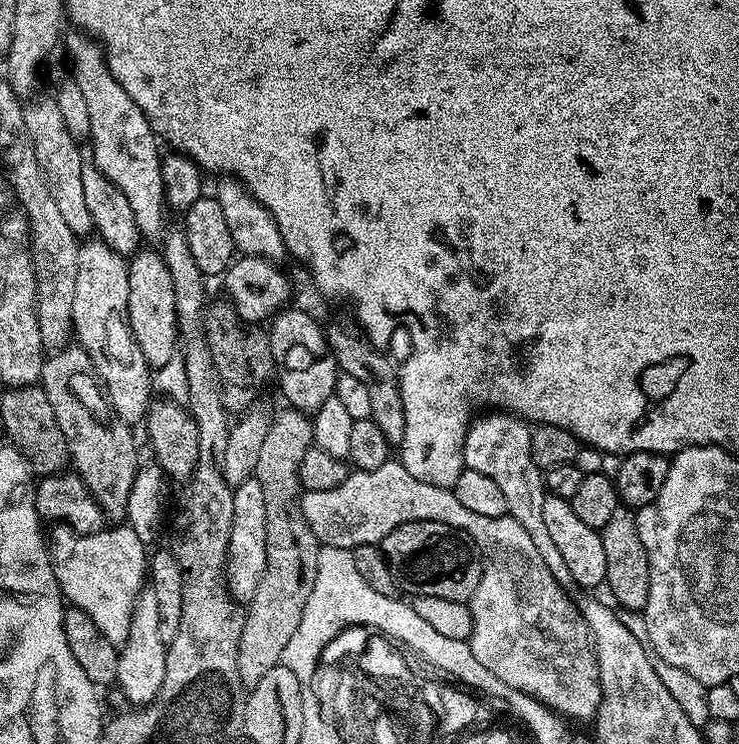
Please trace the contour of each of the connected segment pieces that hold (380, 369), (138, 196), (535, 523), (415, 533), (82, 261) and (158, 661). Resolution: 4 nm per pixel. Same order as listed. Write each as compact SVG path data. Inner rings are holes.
M355 323L327 325L328 345L336 356L336 366L340 372L362 378L366 382L366 391L370 393L370 418L386 434L389 445L399 446L406 434L406 410L402 410L402 394L397 369L383 356L377 345L371 344L367 336Z
M71 31L63 33L62 48L72 55L70 76L78 82L90 113L90 158L96 163L98 170L102 170L102 174L106 174L106 178L110 178L110 182L114 182L130 202L130 210L134 210L134 222L138 222L141 237L159 237L165 231L166 205L160 169L162 152L161 149L156 149L158 137L152 131L152 124L146 114L142 114L138 102L134 102L134 98L130 98L130 94L122 90L118 78L110 74L103 47L87 32Z
M492 410L487 414L489 416L477 415L468 425L464 439L464 466L478 470L478 474L487 474L499 486L506 498L508 515L519 522L526 534L530 534L530 542L534 542L534 550L538 550L550 574L554 574L558 583L571 585L570 570L566 570L566 562L562 554L558 554L558 546L554 546L550 533L546 531L546 521L542 519L542 502L546 489L542 469L534 466L534 458L530 458L532 428L520 417L503 410Z
M406 522L390 530L378 547L390 566L397 589L401 593L408 592L409 597L429 596L450 598L450 602L468 602L474 590L478 590L478 582L482 578L479 555L459 535L454 534L453 528L442 522Z
M88 238L80 244L78 254L78 279L74 281L74 302L72 303L72 326L75 339L81 348L86 350L95 375L98 377L112 409L118 418L128 425L145 419L154 396L153 377L146 358L142 358L142 350L138 350L138 342L134 342L134 334L128 325L128 260L119 256L110 246L106 246L99 238Z
M145 586L140 590L134 614L130 618L130 634L119 649L116 684L129 705L146 705L156 697L158 690L162 690L162 678L166 678L167 653L162 638L158 638L158 601L154 599L154 590L151 586Z

